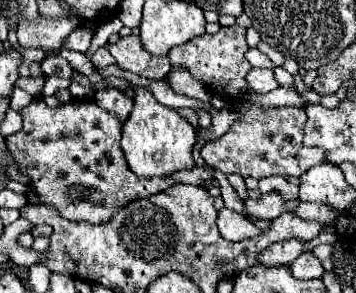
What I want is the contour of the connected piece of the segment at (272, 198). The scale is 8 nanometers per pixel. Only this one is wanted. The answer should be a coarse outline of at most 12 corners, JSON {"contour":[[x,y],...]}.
{"contour":[[277,192],[243,202],[247,218],[275,220],[287,212]]}

